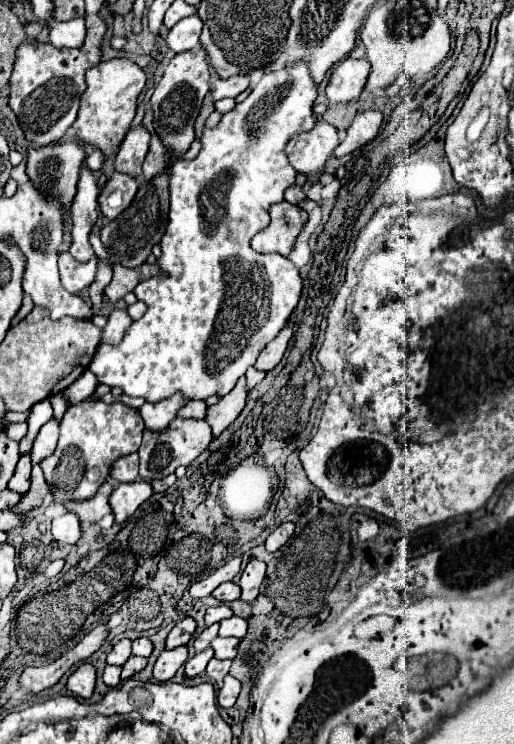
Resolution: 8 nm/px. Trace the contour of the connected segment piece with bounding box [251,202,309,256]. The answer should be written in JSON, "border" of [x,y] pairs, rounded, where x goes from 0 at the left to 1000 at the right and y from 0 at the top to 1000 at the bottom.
{"border":[[[562,272],[531,274],[527,277],[527,301],[508,309],[492,323],[488,331],[500,339],[539,339],[551,344],[562,344],[578,317],[586,315],[589,304],[597,301],[601,288]]]}

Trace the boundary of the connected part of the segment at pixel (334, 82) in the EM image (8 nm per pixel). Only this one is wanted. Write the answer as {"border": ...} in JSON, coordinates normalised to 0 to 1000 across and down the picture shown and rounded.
{"border":[[[687,78],[663,81],[648,91],[636,121],[632,121],[640,137],[660,140],[660,137],[691,134],[710,116],[714,99],[718,99],[718,83],[714,81],[687,81]]]}

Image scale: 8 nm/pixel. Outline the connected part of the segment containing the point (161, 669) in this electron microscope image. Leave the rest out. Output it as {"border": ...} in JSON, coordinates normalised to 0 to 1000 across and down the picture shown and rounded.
{"border":[[[364,868],[317,874],[302,890],[298,911],[309,917],[329,917],[340,909],[340,903],[348,901],[348,895],[356,895],[360,890],[364,890]]]}

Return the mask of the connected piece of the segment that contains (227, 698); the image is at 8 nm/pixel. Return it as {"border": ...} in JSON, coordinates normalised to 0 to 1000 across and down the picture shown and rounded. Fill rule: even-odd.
{"border":[[[442,909],[434,925],[426,927],[426,938],[422,938],[422,941],[426,941],[426,949],[430,949],[430,952],[449,952],[449,949],[457,949],[465,930],[469,930],[469,917],[465,917],[461,911],[453,911],[453,909]]]}

